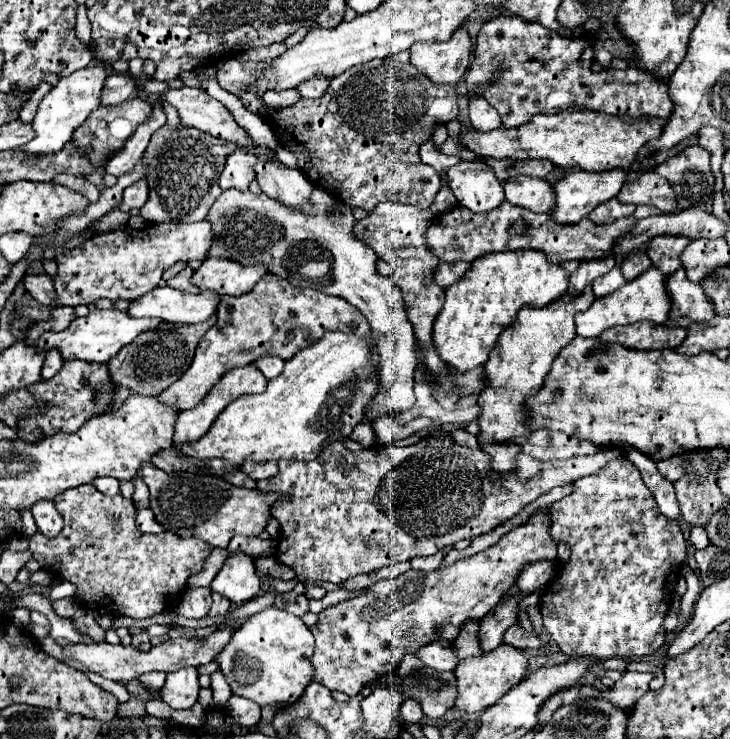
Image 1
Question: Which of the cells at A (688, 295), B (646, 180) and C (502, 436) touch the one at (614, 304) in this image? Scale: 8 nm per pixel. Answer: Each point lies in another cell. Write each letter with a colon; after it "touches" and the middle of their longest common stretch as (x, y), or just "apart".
A: touches (669, 295)
B: apart
C: touches (579, 312)

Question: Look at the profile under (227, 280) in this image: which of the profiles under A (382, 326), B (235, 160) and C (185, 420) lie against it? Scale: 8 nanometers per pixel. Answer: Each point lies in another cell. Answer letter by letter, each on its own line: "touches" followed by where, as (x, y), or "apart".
A: touches (239, 262)
B: apart
C: apart

